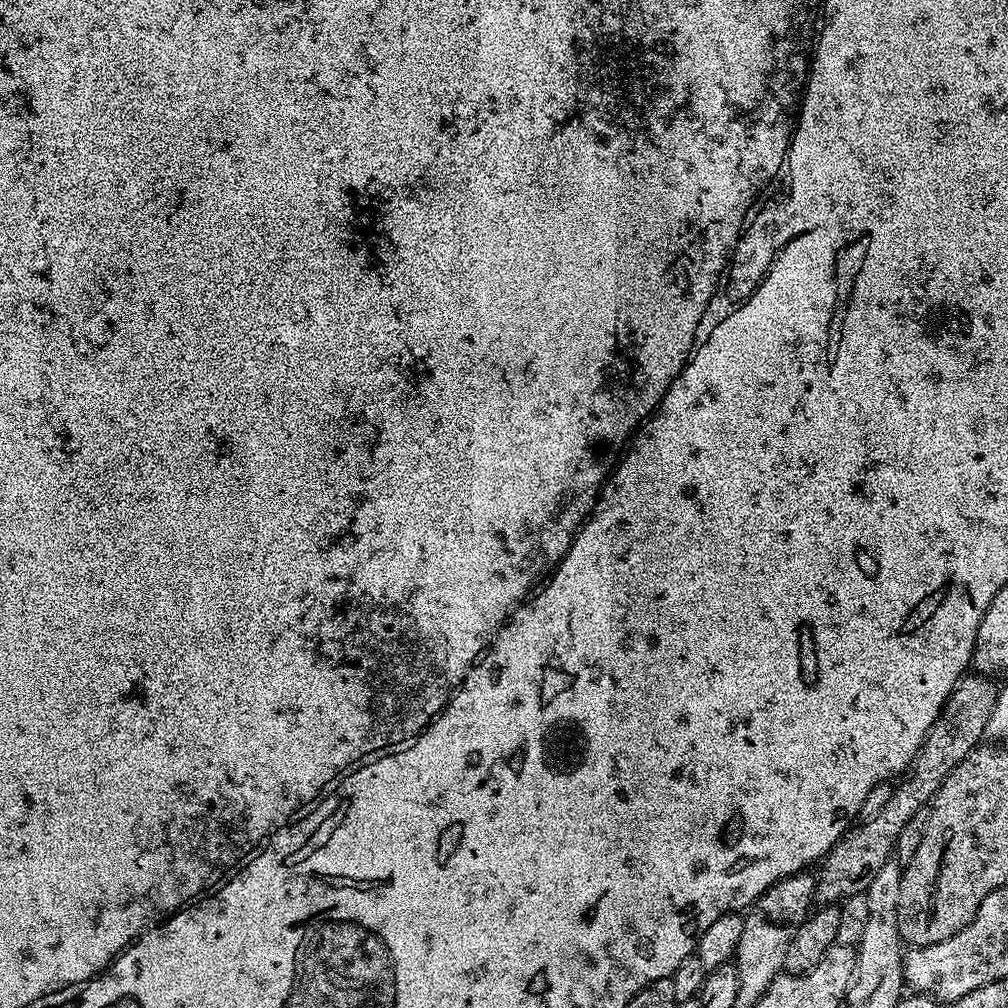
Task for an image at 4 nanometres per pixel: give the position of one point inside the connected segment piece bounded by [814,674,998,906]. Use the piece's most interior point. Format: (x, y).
(849, 867)

